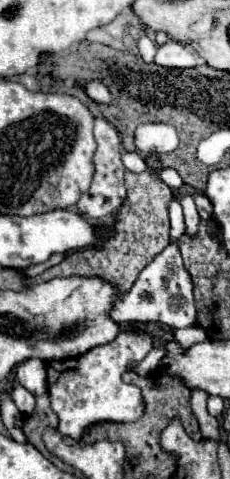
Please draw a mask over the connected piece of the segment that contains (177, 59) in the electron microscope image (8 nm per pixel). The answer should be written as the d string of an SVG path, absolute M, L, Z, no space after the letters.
M168 41L168 43L164 43L164 45L158 47L154 63L160 65L160 67L186 69L186 67L196 67L196 65L200 65L204 61L190 47L178 43L178 41Z

